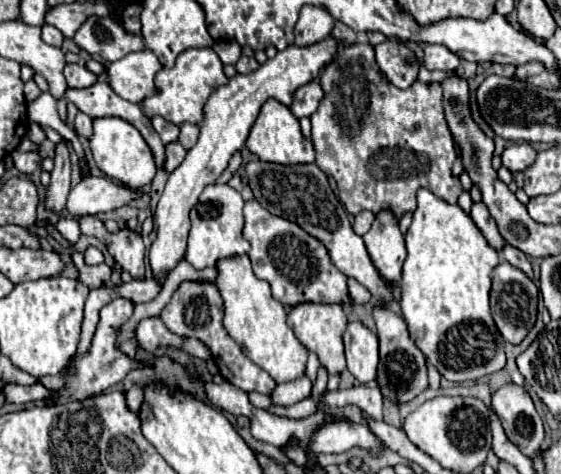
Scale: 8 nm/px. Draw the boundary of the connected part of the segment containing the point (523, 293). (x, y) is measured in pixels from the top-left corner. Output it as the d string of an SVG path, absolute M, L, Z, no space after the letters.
M501 261L493 269L493 287L491 287L491 313L493 321L503 335L505 341L519 345L527 333L533 329L537 319L537 301L539 301L539 289L537 285L517 267L509 265L507 261Z

